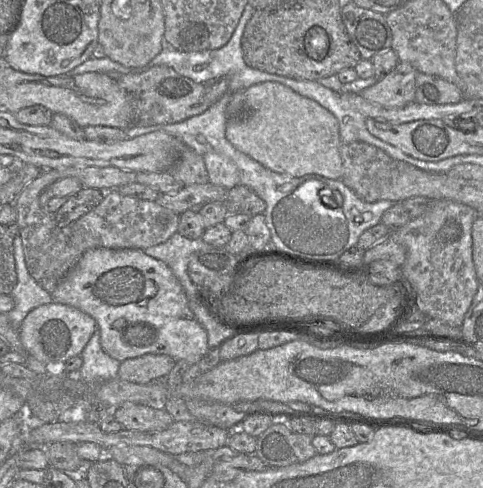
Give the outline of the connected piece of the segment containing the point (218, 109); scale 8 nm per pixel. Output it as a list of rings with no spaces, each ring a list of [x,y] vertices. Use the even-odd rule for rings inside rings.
[[[226,93],[217,102],[199,115],[189,117],[178,123],[167,125],[131,126],[124,130],[128,137],[137,137],[154,131],[166,132],[183,142],[185,148],[204,156],[203,143],[212,147],[212,152],[239,162],[241,152],[226,138],[227,107],[231,93]]]

